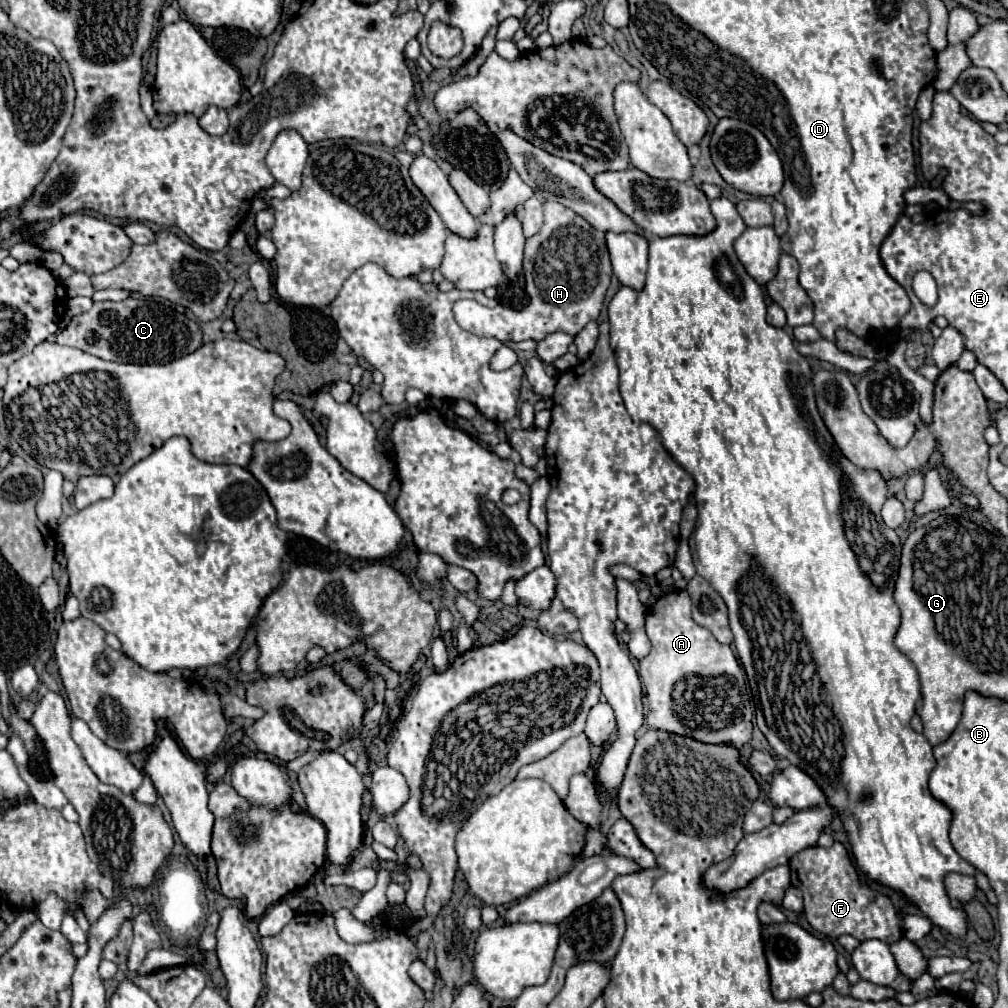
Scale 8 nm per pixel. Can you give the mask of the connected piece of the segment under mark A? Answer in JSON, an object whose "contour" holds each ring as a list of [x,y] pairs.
{"contour":[[[676,589],[662,595],[656,605],[648,609],[646,633],[652,641],[652,651],[638,663],[638,675],[646,685],[646,699],[650,709],[646,717],[648,727],[666,733],[676,733],[688,739],[698,739],[700,743],[730,743],[732,747],[742,749],[752,737],[754,719],[746,691],[746,673],[734,657],[730,645],[718,643],[708,629],[694,623],[692,601],[684,589]]]}

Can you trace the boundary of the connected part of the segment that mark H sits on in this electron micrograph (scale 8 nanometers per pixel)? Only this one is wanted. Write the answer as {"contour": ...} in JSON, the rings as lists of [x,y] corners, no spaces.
{"contour":[[[548,201],[544,203],[544,225],[540,233],[526,241],[522,273],[528,279],[528,291],[532,297],[528,307],[522,311],[514,311],[504,305],[490,309],[472,299],[462,299],[454,305],[456,323],[474,335],[494,337],[500,341],[540,341],[554,331],[576,335],[588,321],[598,319],[612,279],[604,233],[594,229],[572,209],[556,201]]]}

